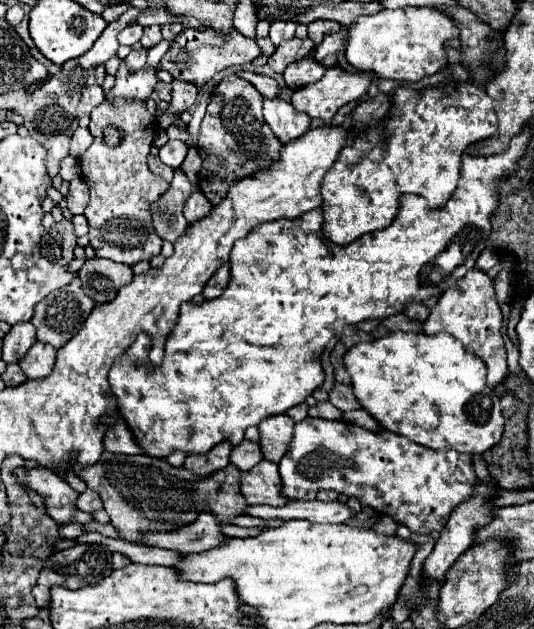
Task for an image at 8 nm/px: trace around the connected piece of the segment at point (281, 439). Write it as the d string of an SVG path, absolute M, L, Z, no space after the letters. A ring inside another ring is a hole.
M287 414L269 416L259 424L259 432L261 432L259 444L267 460L279 462L283 458L293 438L293 426L295 422Z

